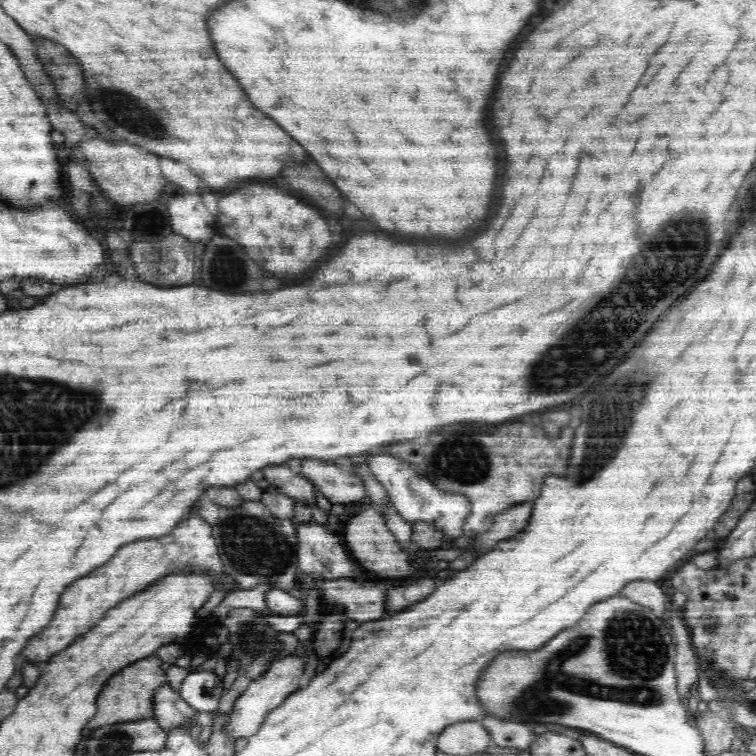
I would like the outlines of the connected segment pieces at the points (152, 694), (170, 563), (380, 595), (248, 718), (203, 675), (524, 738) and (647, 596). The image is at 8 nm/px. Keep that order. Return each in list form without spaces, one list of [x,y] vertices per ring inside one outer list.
[[[160,646],[146,658],[137,659],[121,668],[108,679],[108,682],[105,682],[104,688],[97,696],[96,714],[87,725],[97,729],[115,723],[154,719],[155,697],[158,695],[158,690],[168,684],[168,669],[164,669],[164,646]]]
[[[199,513],[188,516],[170,534],[162,538],[132,542],[122,546],[116,552],[116,558],[112,558],[112,562],[106,562],[104,566],[100,566],[100,570],[94,570],[92,574],[72,582],[72,586],[68,586],[68,590],[62,594],[60,606],[52,622],[36,638],[28,640],[20,656],[42,667],[56,653],[68,648],[78,636],[94,628],[106,616],[106,612],[118,606],[122,600],[134,596],[136,592],[146,590],[148,586],[156,585],[154,582],[158,582],[164,576],[170,576],[176,572],[190,572],[190,570],[204,574],[204,577],[213,581],[214,586],[226,592],[243,590],[232,575],[224,570],[211,524],[204,521]]]
[[[304,574],[300,576],[299,583],[295,581],[288,592],[291,591],[297,595],[299,592],[316,589],[321,601],[339,606],[346,619],[350,618],[360,623],[386,618],[384,614],[387,593],[393,587],[393,584],[385,584],[384,581],[376,582],[376,585],[368,585],[367,582],[358,583],[352,579],[324,579]]]
[[[306,651],[302,656],[292,654],[276,660],[263,675],[252,680],[247,689],[235,700],[225,726],[225,732],[234,740],[256,734],[260,730],[262,722],[266,720],[266,716],[274,708],[278,708],[292,692],[298,690],[298,683],[302,681],[300,680],[300,676],[302,676],[307,664],[307,654],[308,652]]]
[[[191,670],[178,692],[192,708],[207,717],[218,709],[224,692],[223,681],[213,671]]]
[[[486,716],[480,720],[484,728],[490,733],[492,742],[502,748],[519,748],[523,751],[532,744],[537,734],[533,732],[532,725],[527,725],[522,722],[514,722],[505,718],[496,718],[495,716]]]
[[[633,580],[620,590],[620,595],[652,609],[652,612],[660,618],[666,618],[669,597],[656,581]]]

